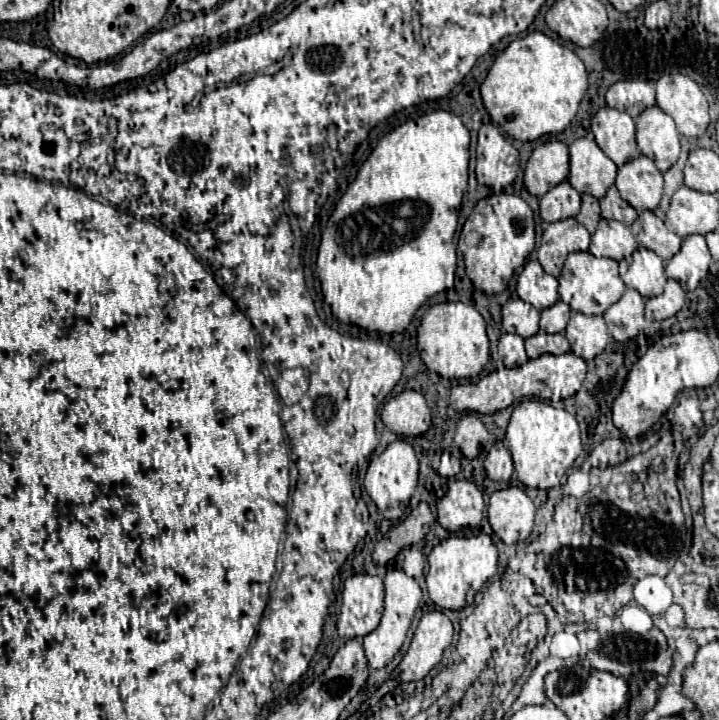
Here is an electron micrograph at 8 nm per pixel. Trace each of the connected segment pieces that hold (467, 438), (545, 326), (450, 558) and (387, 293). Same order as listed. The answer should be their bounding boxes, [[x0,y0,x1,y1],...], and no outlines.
[[454,414,490,458],[540,300,570,334],[426,534,498,610],[316,110,470,334]]

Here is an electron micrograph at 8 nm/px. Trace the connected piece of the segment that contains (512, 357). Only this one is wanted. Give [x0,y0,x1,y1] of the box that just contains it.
[498,334,528,368]

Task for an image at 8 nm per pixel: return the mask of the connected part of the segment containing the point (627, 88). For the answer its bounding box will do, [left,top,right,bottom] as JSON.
[606,80,654,118]

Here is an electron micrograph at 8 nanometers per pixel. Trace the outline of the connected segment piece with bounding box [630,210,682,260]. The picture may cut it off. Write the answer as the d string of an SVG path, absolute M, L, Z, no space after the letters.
M650 210L638 212L638 220L630 228L632 228L632 234L636 236L638 244L648 250L654 250L662 260L672 258L680 250L682 238L676 236L674 232L670 232L664 226L664 222Z

